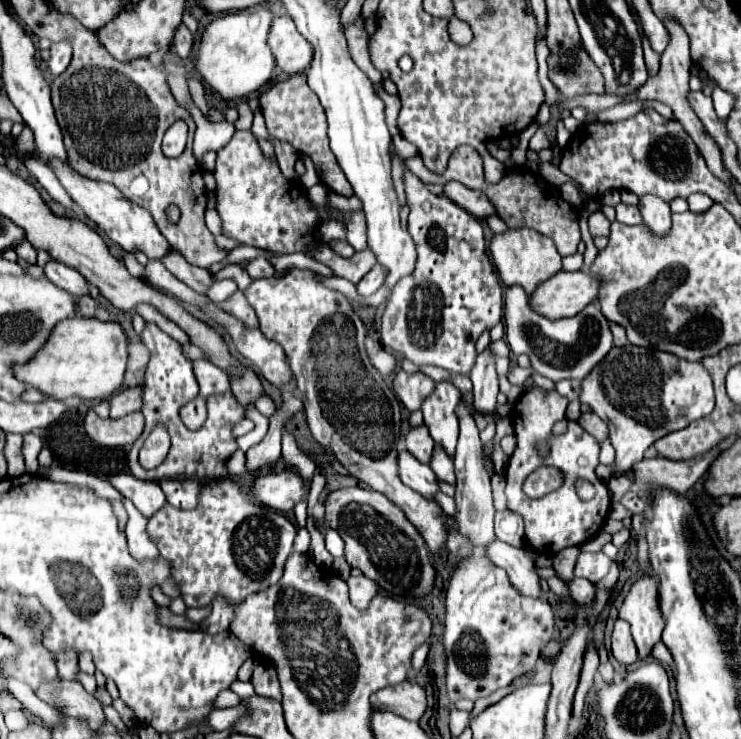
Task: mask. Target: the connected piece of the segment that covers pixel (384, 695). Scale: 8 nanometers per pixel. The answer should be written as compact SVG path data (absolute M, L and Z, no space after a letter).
M407 680L399 686L389 686L375 692L371 696L371 706L379 712L393 712L405 720L419 722L427 708L425 690L417 682Z

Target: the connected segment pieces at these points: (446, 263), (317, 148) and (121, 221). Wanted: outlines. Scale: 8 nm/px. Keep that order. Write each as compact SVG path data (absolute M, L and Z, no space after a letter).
M405 168L405 194L409 202L409 234L417 246L417 266L407 276L401 278L387 300L387 308L383 312L383 328L381 342L383 346L395 350L409 358L415 366L439 366L449 372L469 374L475 362L475 342L485 332L491 330L503 316L503 286L491 264L491 258L485 248L483 228L475 216L467 210L451 202L447 196L431 194L423 182Z
M295 74L289 76L287 80L281 80L267 88L261 94L261 112L265 116L265 124L271 136L289 142L297 152L309 154L311 160L315 162L315 170L319 178L337 194L341 196L351 196L351 184L347 178L343 178L343 170L339 170L339 164L329 148L329 138L327 138L327 120L325 120L325 110L315 96L315 92L307 86L305 74Z
M55 160L51 162L51 168L57 174L57 178L63 184L63 188L75 200L75 204L85 212L85 216L89 220L93 220L123 250L127 250L127 252L141 252L149 260L163 260L171 252L169 242L159 232L159 228L153 222L151 214L147 214L147 210L143 210L141 206L137 206L137 204L129 202L127 198L123 198L121 192L113 184L89 180L89 178L77 174L77 172L73 172L73 168L69 168L69 166L61 164L61 162L55 162Z

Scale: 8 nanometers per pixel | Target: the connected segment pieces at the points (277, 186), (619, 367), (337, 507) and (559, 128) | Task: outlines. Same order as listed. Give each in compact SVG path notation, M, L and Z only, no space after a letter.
M237 130L235 136L231 138L231 142L217 152L217 164L215 164L213 176L215 176L215 184L217 184L215 186L215 198L217 198L215 210L223 224L223 236L235 238L239 244L271 250L277 254L295 254L295 252L315 250L323 242L321 232L319 232L321 218L311 208L309 196L307 196L303 184L287 178L281 172L277 160L271 160L261 152L261 148L251 132Z
M627 344L623 348L613 348L607 358L595 366L595 370L583 380L581 390L581 402L589 404L593 412L607 422L609 426L609 438L615 448L615 462L613 462L613 478L627 474L633 470L633 464L637 464L643 458L643 452L655 444L655 440L681 430L689 426L691 422L707 416L715 408L715 394L713 394L713 382L703 366L703 362L689 362L683 358L677 358L671 352L661 352L653 348L641 348Z
M343 488L331 492L325 500L325 524L345 540L345 560L375 580L381 590L415 602L429 596L435 588L435 568L429 562L429 550L417 528L405 518L403 510L371 488Z
M560 120L556 126L556 142L558 147L561 149L565 148L569 144L571 136L573 135L565 128L562 120Z

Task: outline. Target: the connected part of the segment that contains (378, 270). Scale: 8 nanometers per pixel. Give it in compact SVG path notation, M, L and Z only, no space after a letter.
M373 266L373 270L357 284L357 294L359 296L363 296L363 298L369 298L369 296L373 296L377 290L379 290L379 286L383 284L383 266Z

